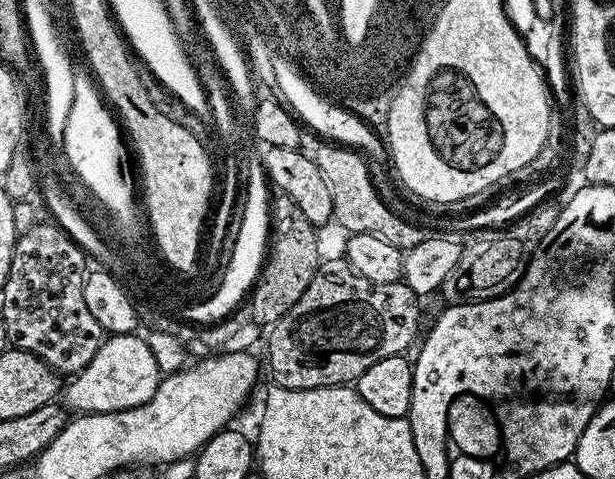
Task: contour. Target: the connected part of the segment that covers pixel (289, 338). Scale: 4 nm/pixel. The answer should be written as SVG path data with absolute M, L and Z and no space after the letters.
M321 260L314 279L310 279L310 287L306 287L306 291L302 294L302 299L298 299L298 303L294 303L294 307L290 307L290 311L286 311L286 315L282 315L282 319L278 319L276 324L271 326L269 333L272 334L268 337L268 365L272 368L273 379L276 380L273 382L281 389L316 389L320 385L348 385L356 382L362 371L374 367L378 359L390 359L409 352L407 349L411 347L412 340L414 345L417 340L416 332L420 329L420 305L422 305L421 298L417 297L414 291L410 291L410 287L404 284L403 280L394 283L370 283L370 279L354 272L347 260Z

